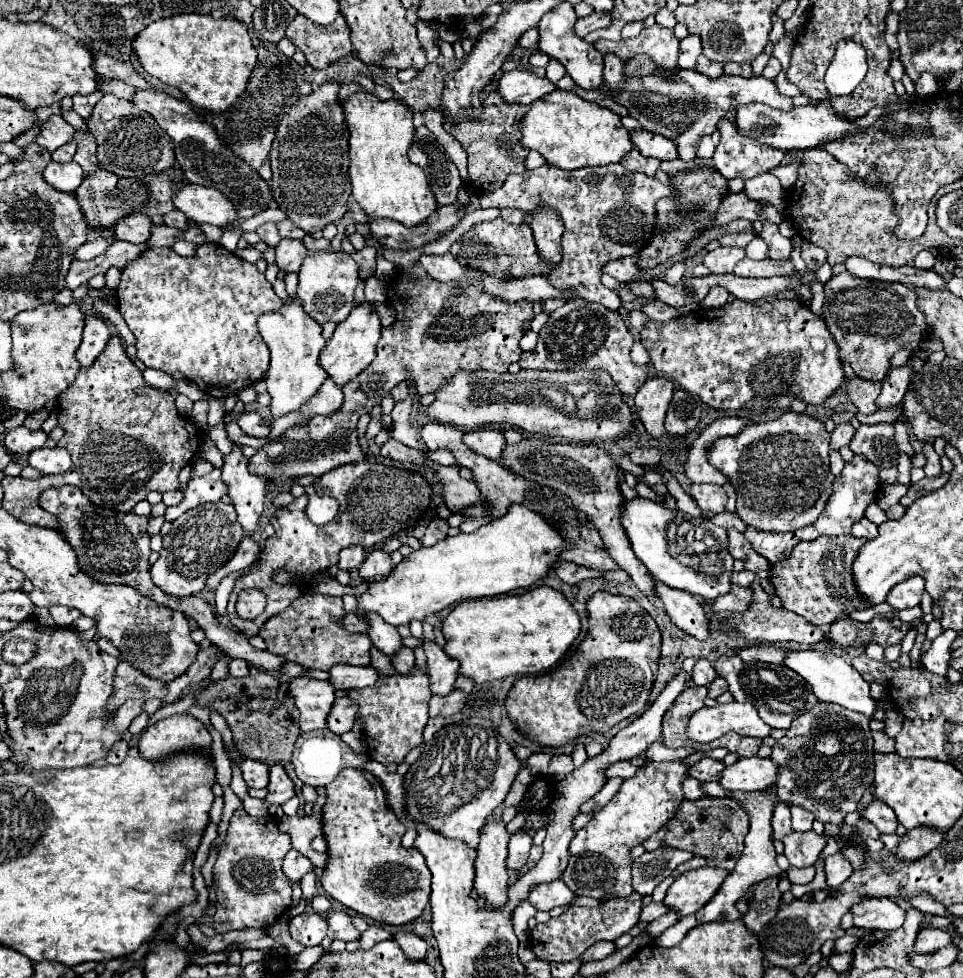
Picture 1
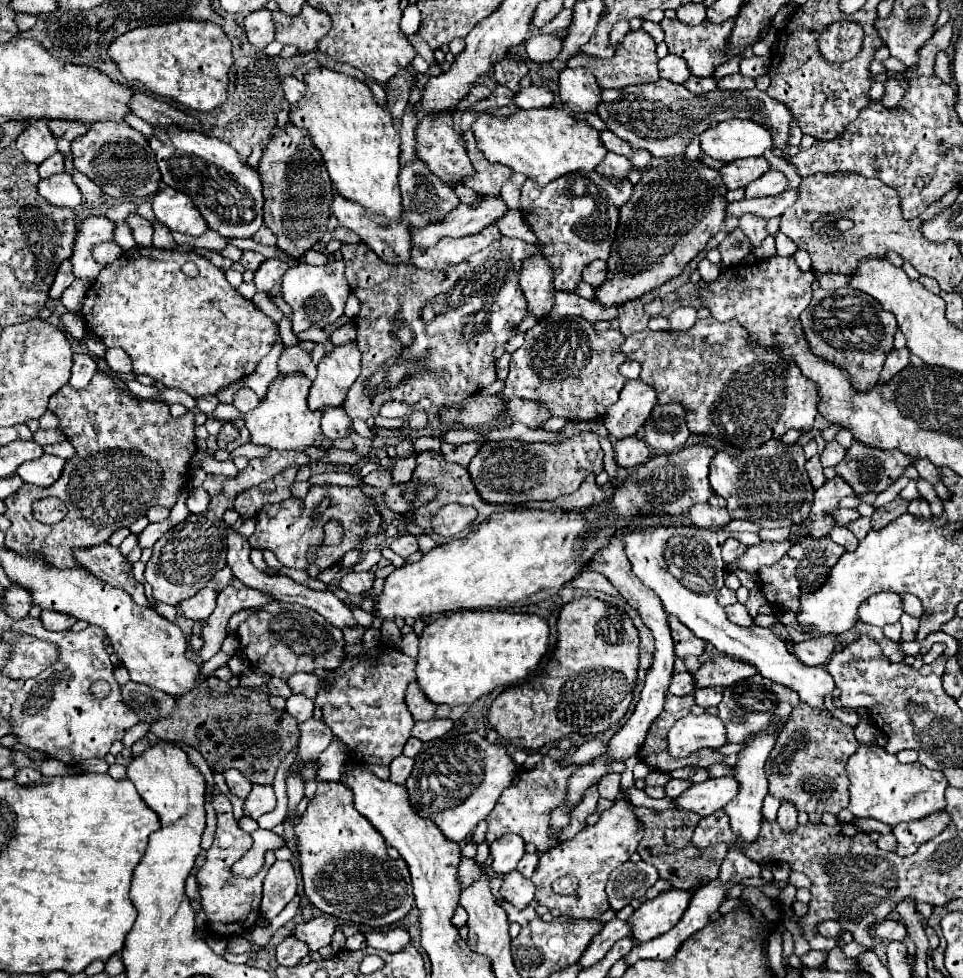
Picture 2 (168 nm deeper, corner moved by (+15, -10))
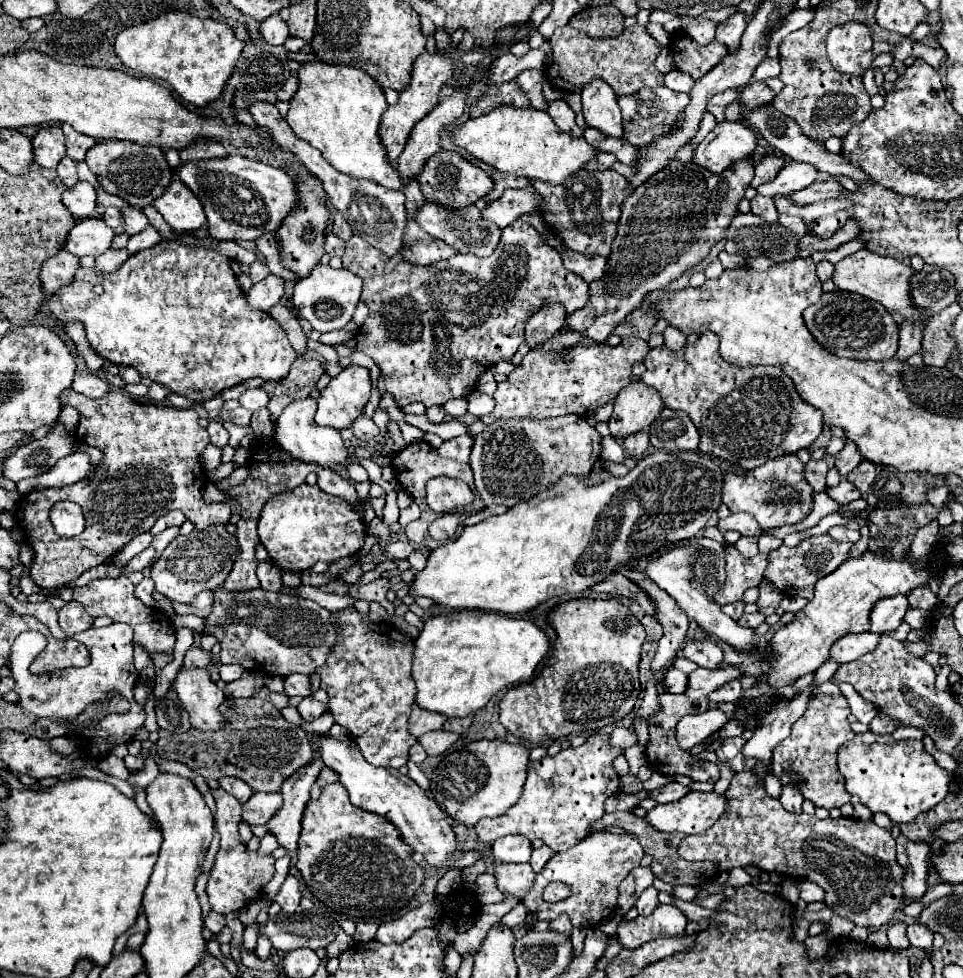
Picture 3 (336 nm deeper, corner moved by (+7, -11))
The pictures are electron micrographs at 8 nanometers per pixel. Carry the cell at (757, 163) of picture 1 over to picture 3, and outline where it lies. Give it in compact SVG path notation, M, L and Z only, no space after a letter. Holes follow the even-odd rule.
M765 155L759 163L755 163L755 177L751 181L751 187L759 187L761 183L767 183L767 181L773 181L775 175L779 173L779 169L783 167L783 159L781 157L775 157L775 155Z

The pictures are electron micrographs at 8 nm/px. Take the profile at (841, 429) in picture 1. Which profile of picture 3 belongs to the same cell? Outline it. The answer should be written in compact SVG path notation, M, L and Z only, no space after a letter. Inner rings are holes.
M847 439L845 441L845 447L835 455L835 467L837 467L837 471L839 471L839 475L841 477L845 477L851 469L855 469L859 463L861 463L861 453L857 451L857 445L851 441L851 439Z

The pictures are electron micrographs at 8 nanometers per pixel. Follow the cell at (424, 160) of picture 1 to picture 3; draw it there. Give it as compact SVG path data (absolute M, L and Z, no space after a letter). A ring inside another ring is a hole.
M423 201L421 207L417 209L415 221L417 221L417 225L419 225L423 231L427 231L429 235L443 239L445 243L457 247L461 253L475 253L475 255L479 255L479 257L491 255L493 249L495 249L497 243L499 243L499 237L501 237L501 231L497 229L497 225L493 225L493 223L483 223L483 221L481 221L479 209L477 209L475 205L461 207L461 209L457 209L457 211L449 211L449 207L441 207L441 205L437 205L437 203Z

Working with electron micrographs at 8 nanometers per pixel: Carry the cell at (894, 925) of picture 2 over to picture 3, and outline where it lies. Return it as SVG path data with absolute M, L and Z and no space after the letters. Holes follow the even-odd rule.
M913 923L907 927L907 939L915 949L929 949L933 943L933 933L925 925Z

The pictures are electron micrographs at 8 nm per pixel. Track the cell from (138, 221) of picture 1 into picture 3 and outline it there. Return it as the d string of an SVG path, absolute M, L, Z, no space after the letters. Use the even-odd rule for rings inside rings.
M97 217L81 219L69 233L65 251L77 255L77 257L99 257L111 247L111 239L115 237L115 231Z

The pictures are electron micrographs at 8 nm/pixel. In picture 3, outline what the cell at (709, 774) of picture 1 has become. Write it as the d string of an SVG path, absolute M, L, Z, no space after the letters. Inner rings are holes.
M671 781L669 785L665 785L665 787L657 789L657 791L651 791L649 797L655 797L657 803L673 803L673 801L679 801L681 797L685 797L689 791L691 791L689 787L685 787L685 785L677 783L677 781Z

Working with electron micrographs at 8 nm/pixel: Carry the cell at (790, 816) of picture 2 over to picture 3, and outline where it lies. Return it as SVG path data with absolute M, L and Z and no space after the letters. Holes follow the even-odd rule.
M785 785L783 791L781 791L779 801L781 801L781 805L783 805L789 813L793 813L793 815L803 813L803 809L801 809L801 805L803 805L803 795L797 791L797 787Z

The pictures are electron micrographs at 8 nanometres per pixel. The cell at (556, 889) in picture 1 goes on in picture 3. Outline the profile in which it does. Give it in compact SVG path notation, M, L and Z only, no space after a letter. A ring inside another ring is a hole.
M495 863L495 877L497 877L497 887L503 891L503 895L519 899L523 899L529 893L529 887L535 881L535 873L529 863L525 865Z

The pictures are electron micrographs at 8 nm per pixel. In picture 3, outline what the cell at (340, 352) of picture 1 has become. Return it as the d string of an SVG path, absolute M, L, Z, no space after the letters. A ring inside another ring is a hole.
M359 365L345 367L321 391L319 407L315 413L317 423L335 427L339 431L351 427L351 421L363 413L363 407L369 401L369 393L369 369Z

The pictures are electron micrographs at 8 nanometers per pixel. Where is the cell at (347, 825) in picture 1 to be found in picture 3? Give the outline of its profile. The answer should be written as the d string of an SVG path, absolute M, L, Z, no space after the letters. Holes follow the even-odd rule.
M341 783L323 787L321 797L307 803L295 865L301 871L301 877L307 883L309 891L321 903L355 921L383 923L397 919L397 915L403 913L409 901L415 897L415 891L423 885L423 869L411 861L411 847L401 841L397 829L387 819L351 805L349 795Z

